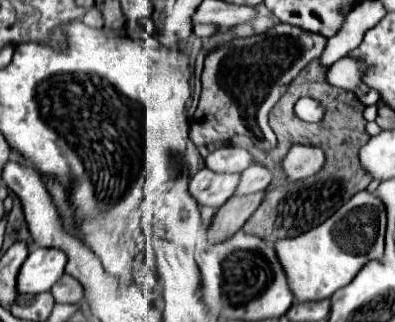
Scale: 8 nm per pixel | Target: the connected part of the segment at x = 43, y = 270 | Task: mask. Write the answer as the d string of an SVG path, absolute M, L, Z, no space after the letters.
M38 247L30 251L16 277L16 291L38 295L50 291L52 285L64 275L66 255L60 249Z

